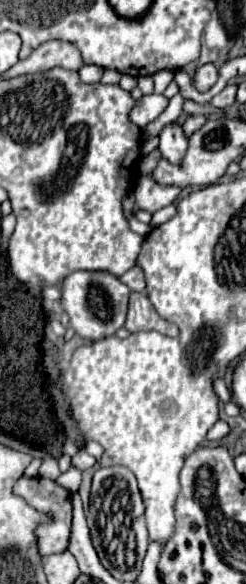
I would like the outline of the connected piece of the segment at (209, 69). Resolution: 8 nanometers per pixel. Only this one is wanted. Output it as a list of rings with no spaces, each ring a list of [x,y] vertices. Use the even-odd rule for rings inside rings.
[[[203,64],[201,68],[197,68],[193,82],[199,92],[207,92],[217,82],[217,68],[213,64]]]

